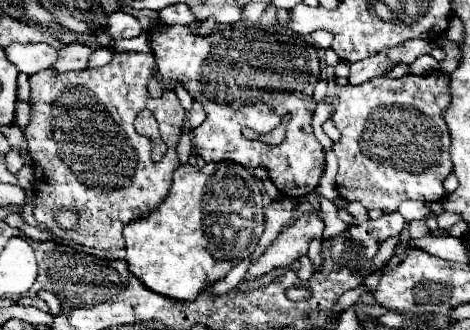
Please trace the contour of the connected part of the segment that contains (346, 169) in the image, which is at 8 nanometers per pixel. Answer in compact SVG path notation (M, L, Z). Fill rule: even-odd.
M428 72L422 76L406 74L402 78L376 76L366 84L336 86L338 106L334 106L332 120L340 130L340 140L334 144L338 158L336 188L348 202L358 200L366 210L378 208L384 212L396 210L404 200L416 200L422 204L440 202L446 198L444 180L452 174L450 158L450 132L444 122L444 112L450 106L450 80L444 72Z

